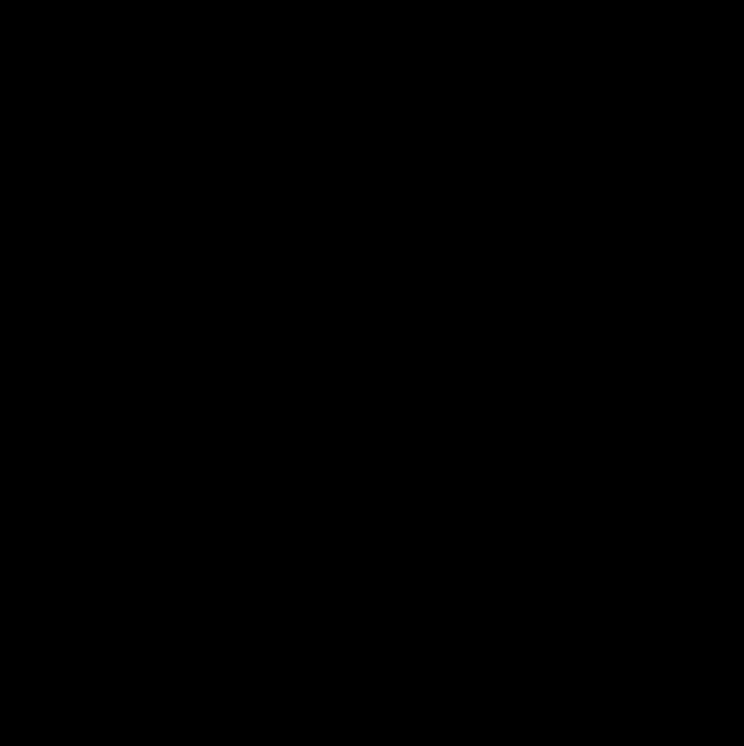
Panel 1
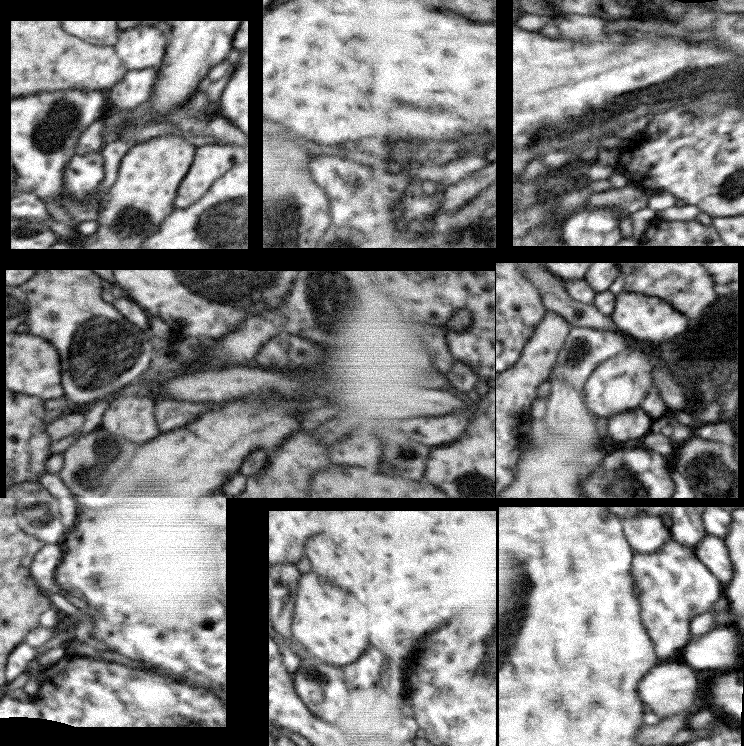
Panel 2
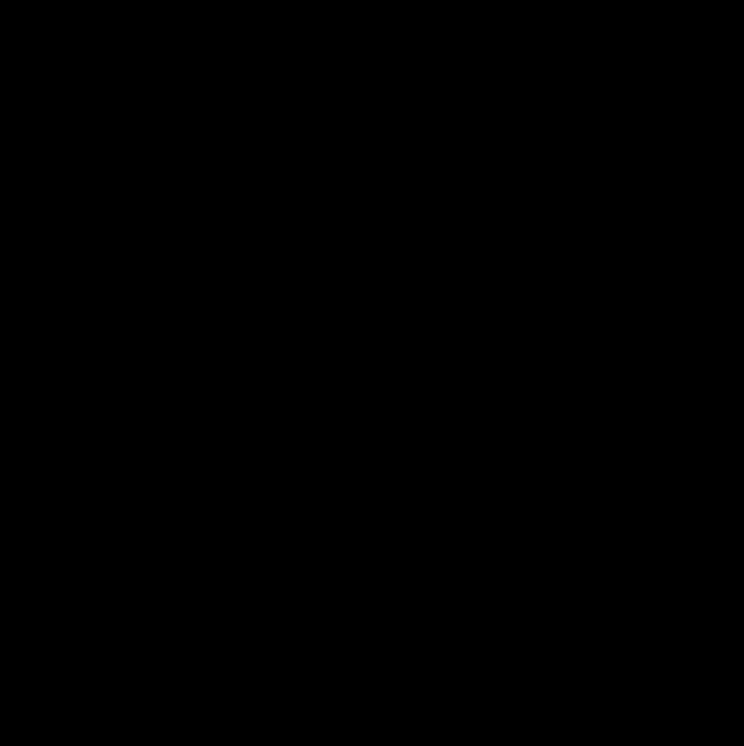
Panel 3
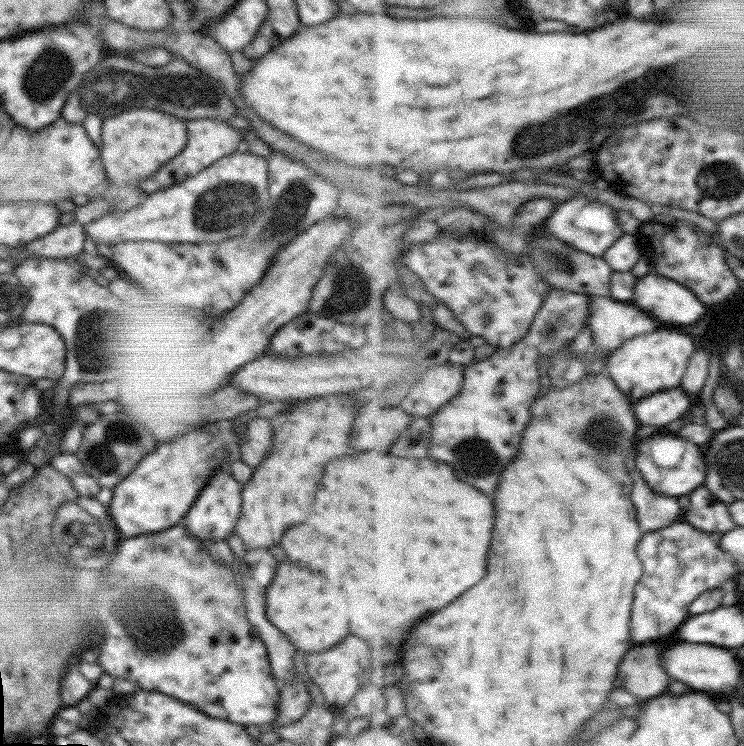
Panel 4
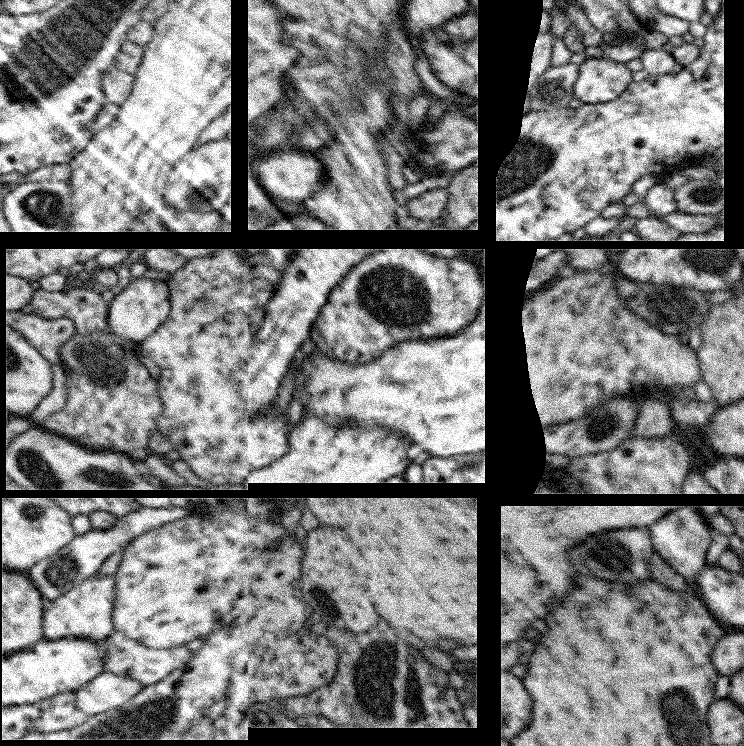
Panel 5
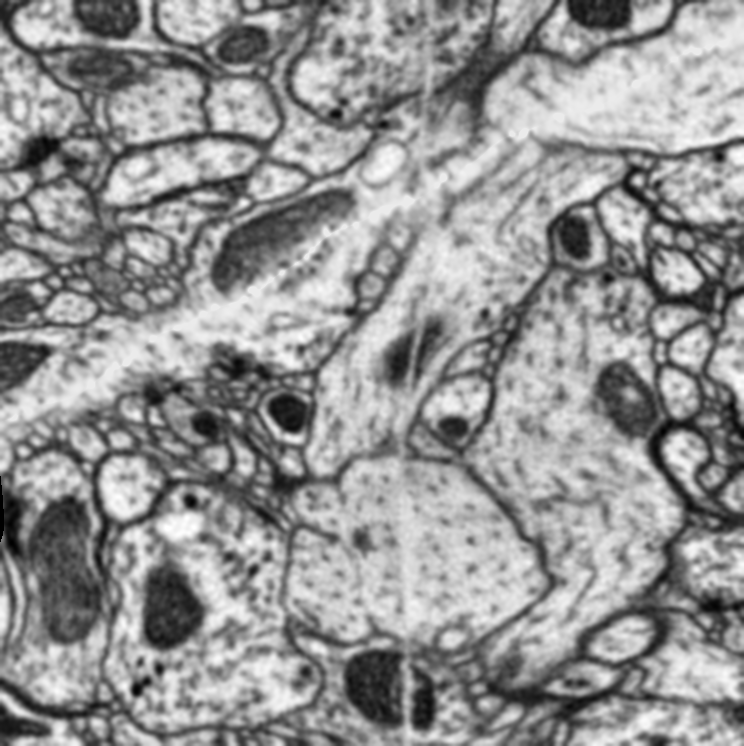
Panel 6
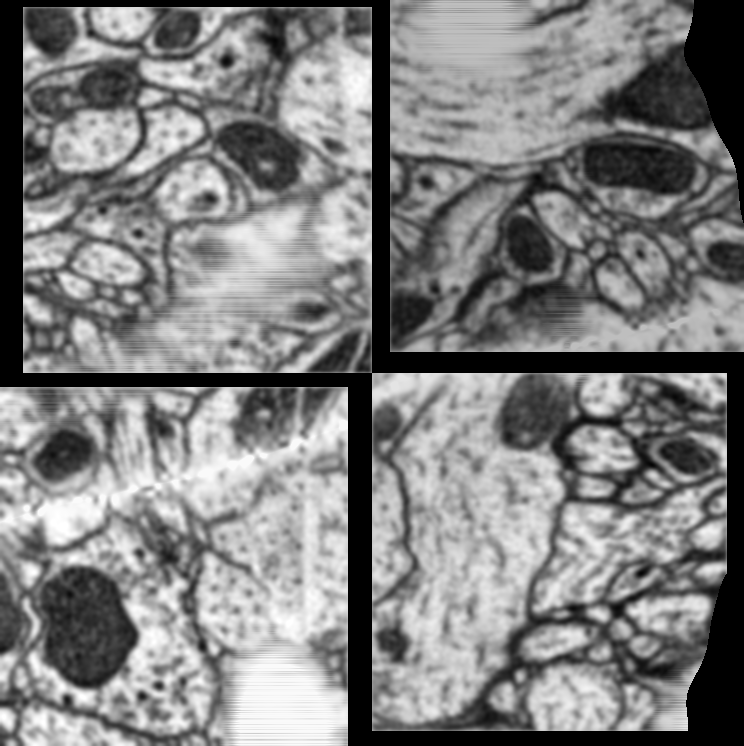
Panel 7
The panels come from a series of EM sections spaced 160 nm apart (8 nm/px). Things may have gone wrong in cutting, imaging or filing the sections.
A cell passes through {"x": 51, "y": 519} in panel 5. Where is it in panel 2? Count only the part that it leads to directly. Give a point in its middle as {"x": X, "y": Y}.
{"x": 141, "y": 49}

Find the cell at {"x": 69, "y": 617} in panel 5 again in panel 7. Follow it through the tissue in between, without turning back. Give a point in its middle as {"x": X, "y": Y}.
{"x": 169, "y": 130}

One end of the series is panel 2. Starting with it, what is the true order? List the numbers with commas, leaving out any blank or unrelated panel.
2, 4, 7, 6, 5

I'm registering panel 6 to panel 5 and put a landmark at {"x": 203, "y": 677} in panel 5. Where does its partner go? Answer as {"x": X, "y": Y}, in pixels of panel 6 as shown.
{"x": 389, "y": 163}

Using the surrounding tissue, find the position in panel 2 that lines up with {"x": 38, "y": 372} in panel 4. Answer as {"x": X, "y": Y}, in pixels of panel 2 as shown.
{"x": 34, "y": 385}

